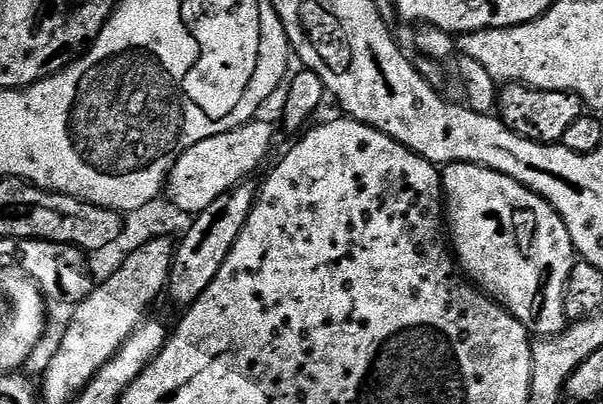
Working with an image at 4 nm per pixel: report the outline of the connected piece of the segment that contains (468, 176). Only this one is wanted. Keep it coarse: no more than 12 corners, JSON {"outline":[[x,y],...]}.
{"outline":[[442,170],[463,271],[533,335],[570,322],[578,260],[545,198]]}

